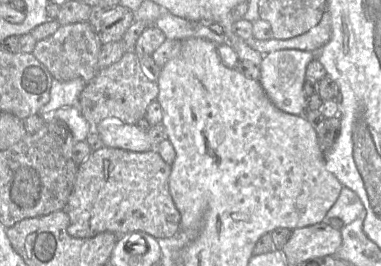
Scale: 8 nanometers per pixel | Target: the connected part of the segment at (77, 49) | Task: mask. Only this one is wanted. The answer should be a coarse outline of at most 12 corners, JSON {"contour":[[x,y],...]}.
{"contour":[[89,22],[63,25],[32,54],[59,81],[90,82],[102,42]]}

